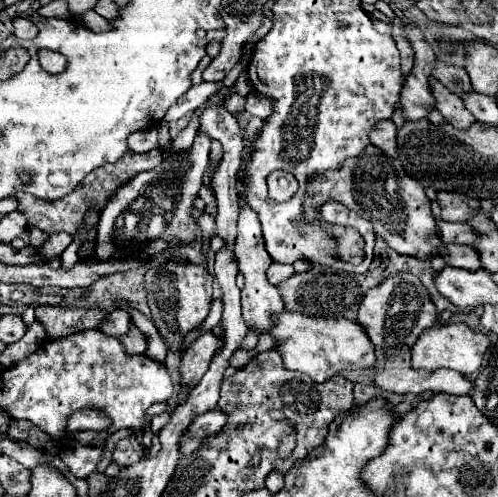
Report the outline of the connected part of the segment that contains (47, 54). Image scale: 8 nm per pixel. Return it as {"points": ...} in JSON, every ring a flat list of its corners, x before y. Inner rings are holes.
{"points":[[40,50,39,62,43,69,52,74,63,72,67,65,65,56,51,50]]}

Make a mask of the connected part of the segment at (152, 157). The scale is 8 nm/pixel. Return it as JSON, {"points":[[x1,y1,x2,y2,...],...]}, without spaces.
{"points":[[153,149,149,153,133,153,133,151,127,151,117,163,109,163,105,167,97,167,97,171,91,171,79,187,75,187,75,191,71,191,69,195,65,195,63,199,57,199,57,201,45,201,45,199,37,199,29,193,17,193,15,199,19,201,19,211,25,215,27,219,27,227,29,229,41,229,43,233,51,235,51,233,59,233,59,231,67,231,71,237,79,237,81,239,81,245,79,245,79,251,77,251,77,257,81,261,89,259,93,253,95,253,95,245,97,245,97,225,93,227,87,227,85,225,85,215,87,211,103,211,105,205,109,203,111,195,115,195,115,191,119,187,123,187,129,179,133,179,137,173,143,173,143,171,151,171,155,169,159,163,163,161,163,155,159,149]]}

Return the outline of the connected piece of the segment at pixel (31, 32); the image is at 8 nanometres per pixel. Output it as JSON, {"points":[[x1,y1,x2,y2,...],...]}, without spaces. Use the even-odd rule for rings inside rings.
{"points":[[15,17,13,19,13,35,17,35,19,39,35,39,37,37,37,29,29,19]]}

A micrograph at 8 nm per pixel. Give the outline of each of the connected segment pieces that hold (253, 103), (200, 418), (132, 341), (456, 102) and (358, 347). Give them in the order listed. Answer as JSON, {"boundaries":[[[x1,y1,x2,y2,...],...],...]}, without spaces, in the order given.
{"boundaries":[[[254,91,246,96,245,110,253,116,267,119,272,113,272,101]],[[209,411,209,413,197,415,193,419,193,423,189,425,187,433,191,437,209,437,209,435,219,433,225,423,227,423,227,419,225,419,225,415,221,411]],[[131,323,129,331,125,335,121,335,119,341,123,343,125,353,129,353,129,355,143,355,147,351,147,335,141,333,141,329,135,323]],[[435,77,429,79,429,87,431,87,431,95,435,99,435,109,445,117,445,121,449,121,453,127,457,129,465,129,473,125,473,115,465,109,465,105,461,103,461,99,451,93,447,87,443,87]],[[285,309,273,315,273,325,267,333,277,341,275,349,281,353,283,367,289,371,305,373,317,383,325,383,327,379,345,369,373,367,373,343,369,343,369,337,365,335,365,331,361,331,361,325,355,321,309,317]]]}

